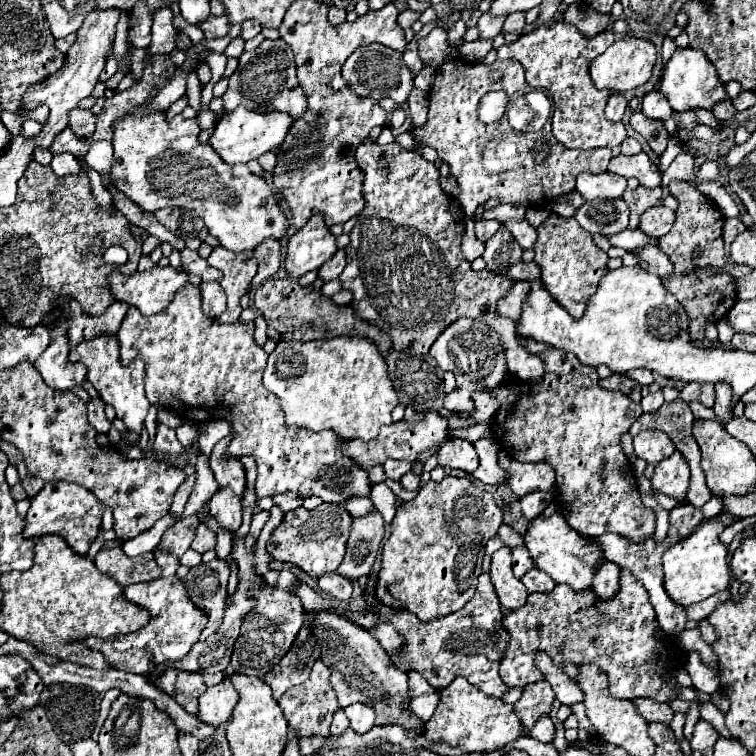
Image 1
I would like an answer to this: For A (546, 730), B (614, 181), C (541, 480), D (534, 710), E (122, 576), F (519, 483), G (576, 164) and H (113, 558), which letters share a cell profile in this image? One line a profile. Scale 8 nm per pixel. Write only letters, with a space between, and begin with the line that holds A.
A
B
C F
D
E H
G

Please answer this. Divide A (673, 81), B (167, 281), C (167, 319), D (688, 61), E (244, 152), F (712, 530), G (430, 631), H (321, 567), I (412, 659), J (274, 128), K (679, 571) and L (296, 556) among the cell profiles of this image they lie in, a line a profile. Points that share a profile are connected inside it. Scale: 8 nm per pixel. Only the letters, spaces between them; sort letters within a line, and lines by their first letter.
A D
B
C
E J
F K
G I
H L

